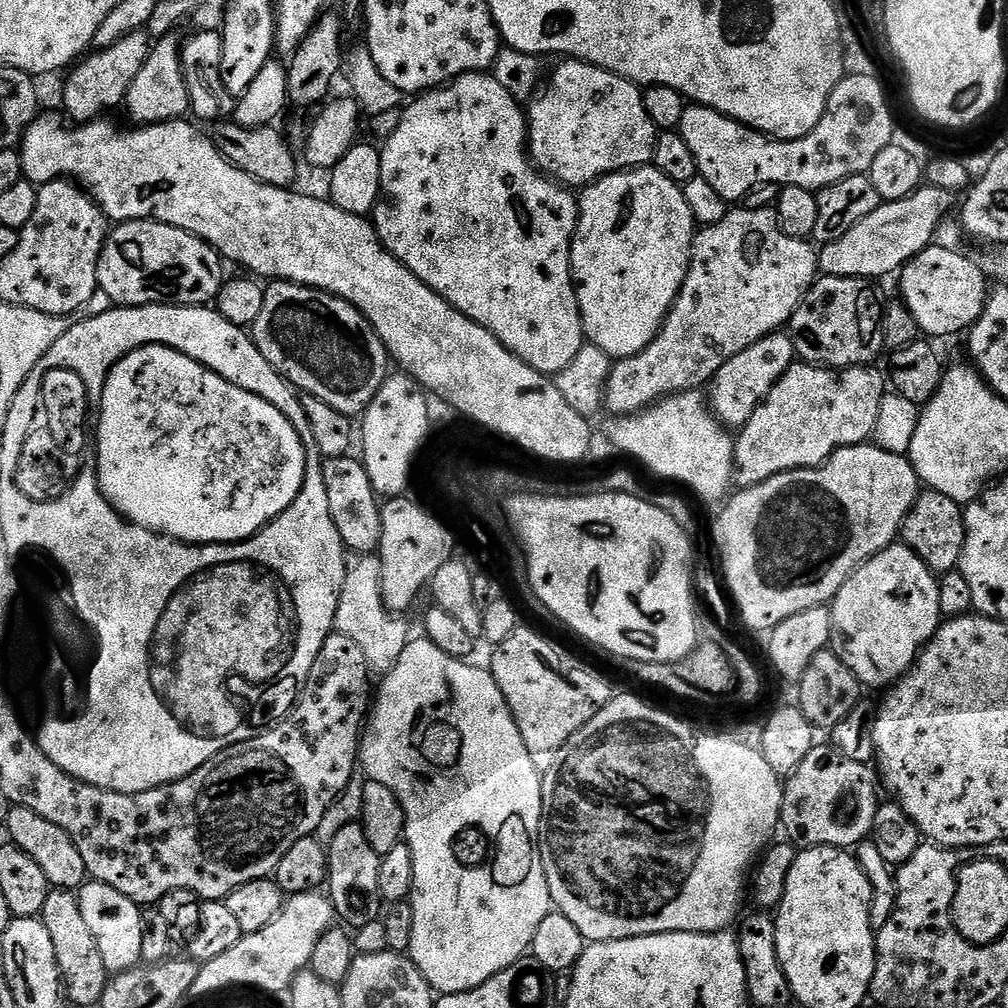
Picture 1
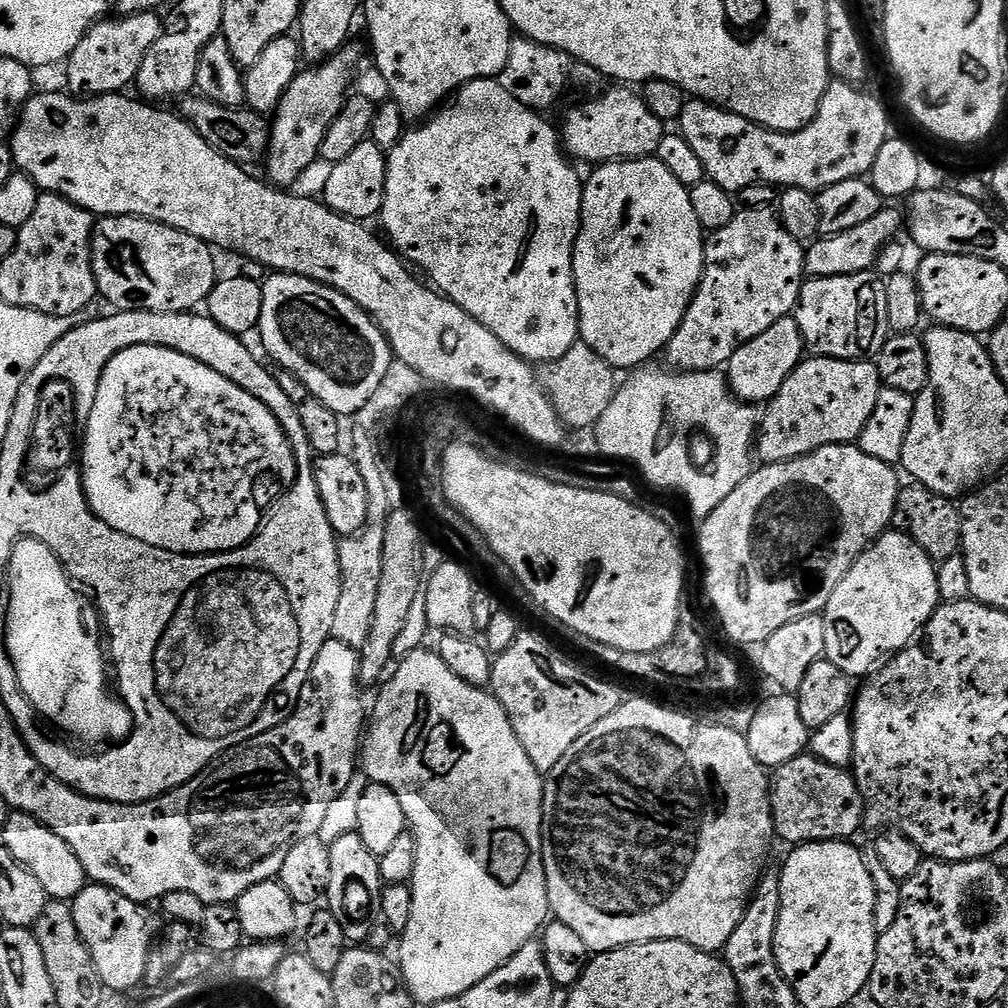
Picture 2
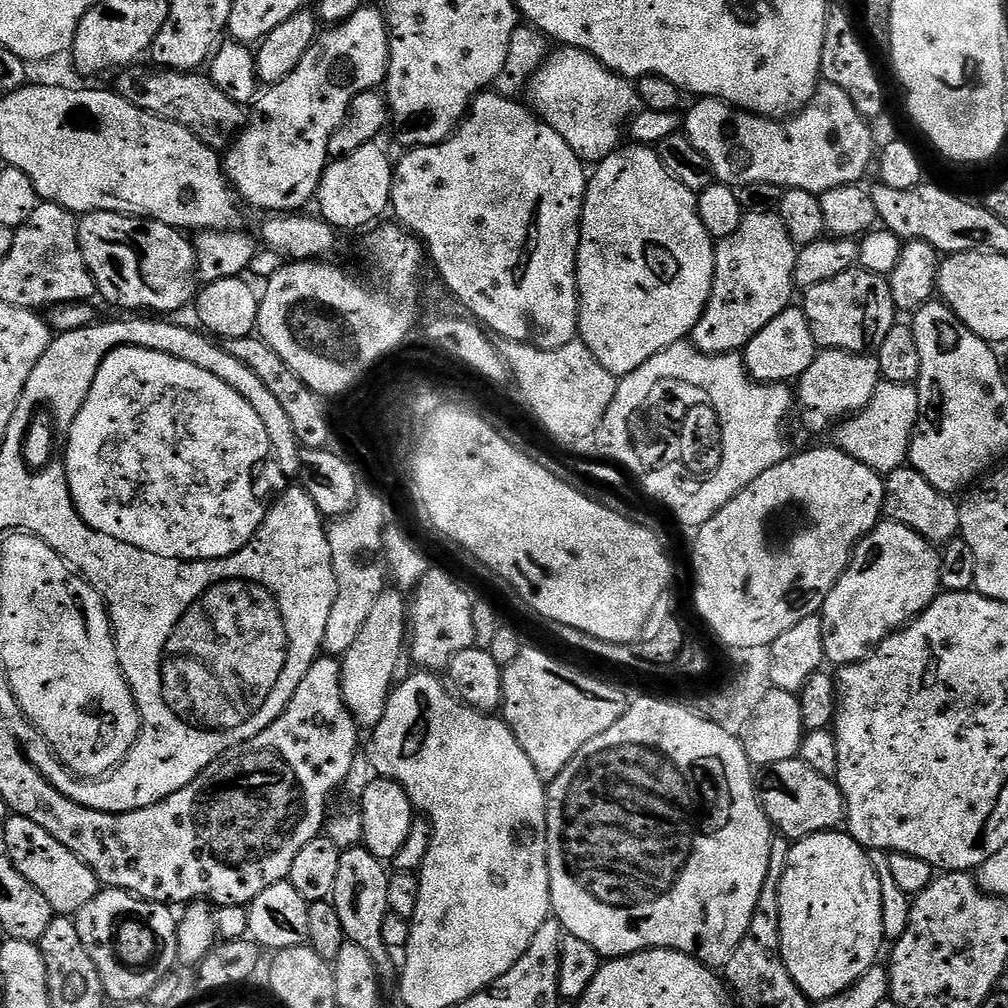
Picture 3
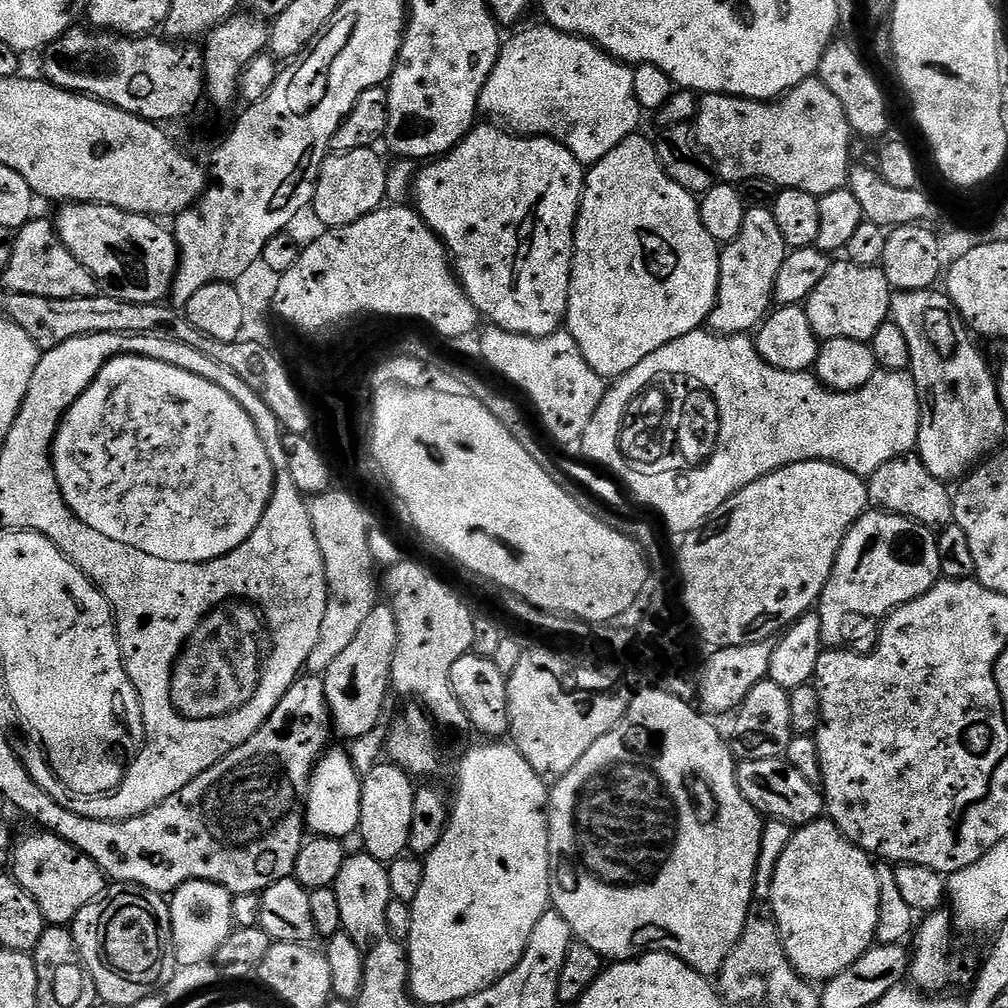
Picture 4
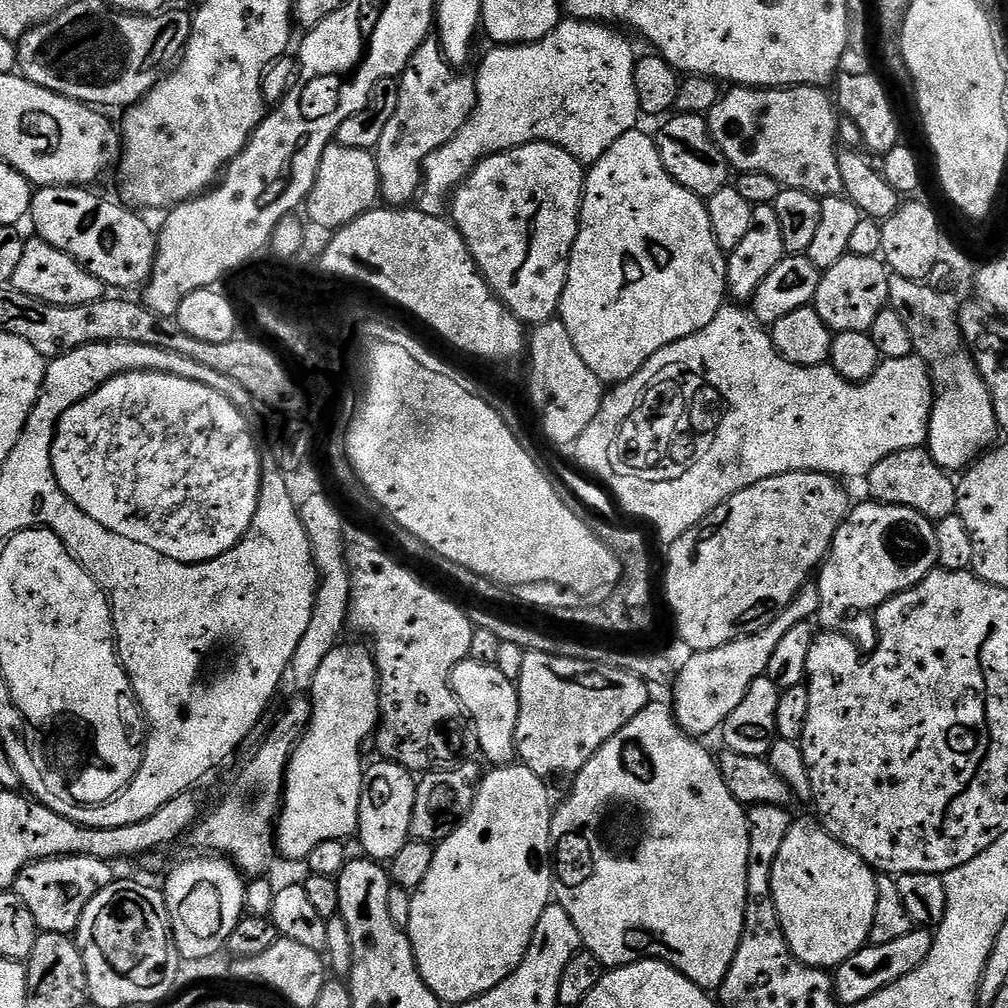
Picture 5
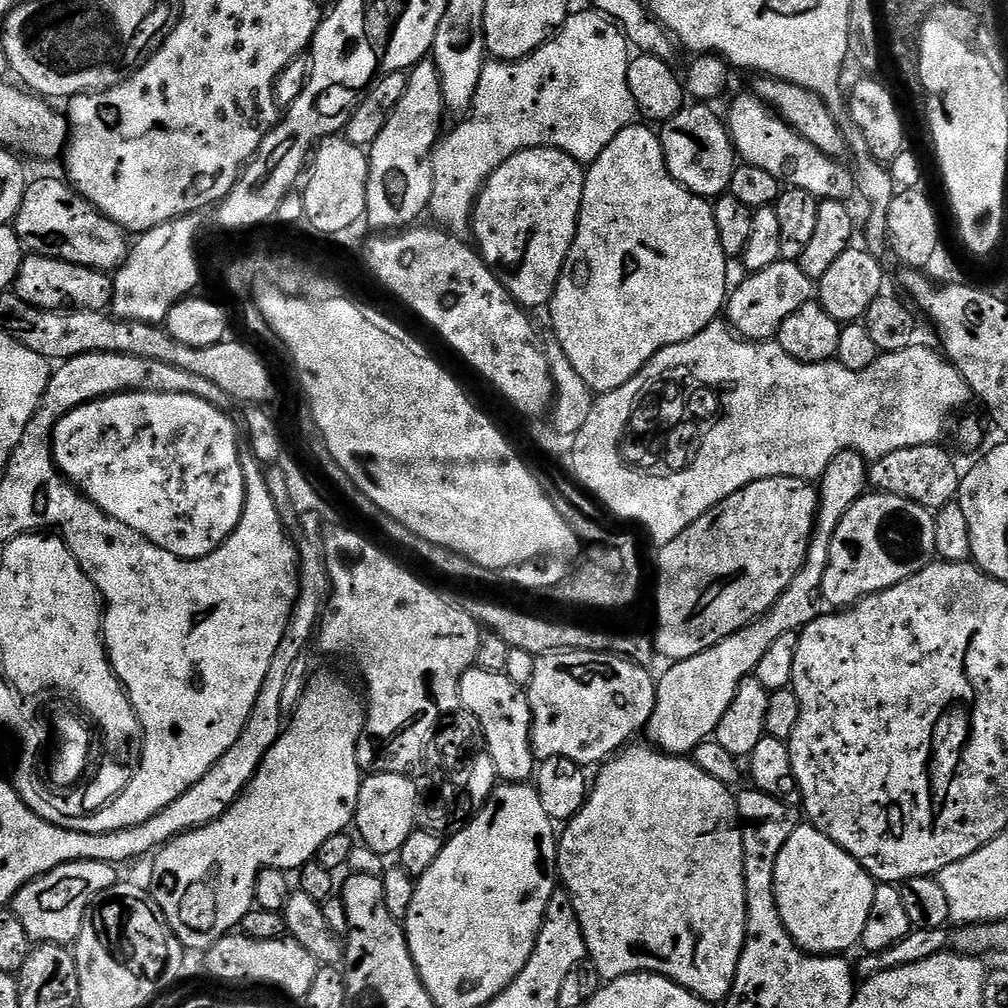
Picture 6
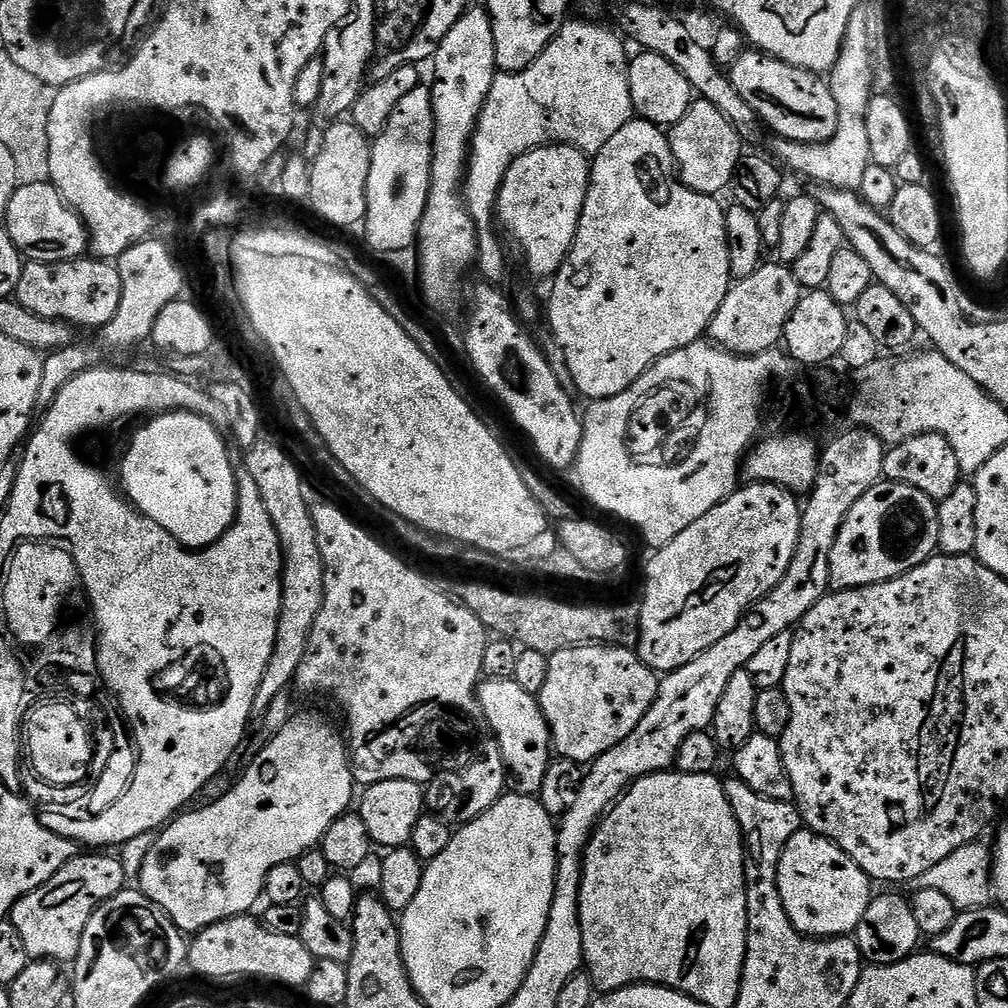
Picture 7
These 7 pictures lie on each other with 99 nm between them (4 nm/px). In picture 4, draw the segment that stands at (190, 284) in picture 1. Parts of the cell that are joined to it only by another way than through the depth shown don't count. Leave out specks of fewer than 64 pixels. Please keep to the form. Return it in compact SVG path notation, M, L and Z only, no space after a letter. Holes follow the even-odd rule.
M68 202L57 216L54 216L56 233L64 245L90 270L102 289L103 295L113 296L122 302L161 303L171 293L172 283L176 277L176 268L180 264L180 249L176 246L176 237L163 228L159 219L151 216L139 216L133 212L123 212L109 204L82 204Z

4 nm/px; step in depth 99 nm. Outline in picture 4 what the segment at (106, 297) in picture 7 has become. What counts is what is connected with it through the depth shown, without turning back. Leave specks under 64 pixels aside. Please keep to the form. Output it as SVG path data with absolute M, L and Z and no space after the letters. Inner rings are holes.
M33 218L23 224L16 232L14 254L2 274L3 291L14 294L38 294L38 298L90 298L97 295L96 279L70 254L70 250L56 233L51 219Z

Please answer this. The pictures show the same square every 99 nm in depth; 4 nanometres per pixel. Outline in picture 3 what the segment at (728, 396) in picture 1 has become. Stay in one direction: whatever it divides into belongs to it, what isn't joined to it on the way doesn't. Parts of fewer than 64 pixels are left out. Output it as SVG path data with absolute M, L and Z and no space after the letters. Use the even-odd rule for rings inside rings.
M790 306L782 310L782 314L778 314L770 326L758 330L758 334L754 334L752 341L742 349L744 369L753 380L759 380L761 384L796 382L810 366L810 362L814 362L817 351L814 334L803 307Z

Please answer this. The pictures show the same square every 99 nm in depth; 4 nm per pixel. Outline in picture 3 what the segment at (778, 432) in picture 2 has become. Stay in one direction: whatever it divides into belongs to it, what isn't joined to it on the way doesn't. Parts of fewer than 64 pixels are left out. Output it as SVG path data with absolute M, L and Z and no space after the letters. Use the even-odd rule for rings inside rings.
M833 348L817 351L814 362L810 362L798 381L798 408L804 411L805 426L812 432L824 432L833 427L832 420L839 421L861 412L870 398L874 398L880 383L882 377L875 355Z

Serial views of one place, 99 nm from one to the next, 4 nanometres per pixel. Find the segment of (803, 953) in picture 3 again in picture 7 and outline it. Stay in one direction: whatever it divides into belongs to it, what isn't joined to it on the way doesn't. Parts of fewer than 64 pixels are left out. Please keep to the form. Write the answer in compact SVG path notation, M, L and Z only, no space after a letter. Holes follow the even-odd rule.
M801 830L786 842L778 862L778 894L790 922L805 936L846 936L855 933L874 895L873 881L832 840Z

